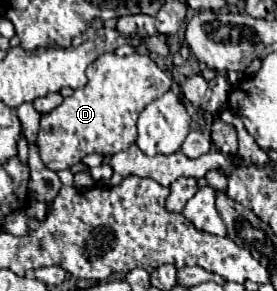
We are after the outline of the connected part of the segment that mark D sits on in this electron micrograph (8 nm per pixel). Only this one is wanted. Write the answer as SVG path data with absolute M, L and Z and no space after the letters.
M100 55L88 67L86 87L76 89L56 109L42 115L36 137L42 163L50 171L62 171L72 169L90 153L114 155L122 149L128 149L136 141L138 115L148 103L162 97L170 85L172 79L150 59L150 55Z

